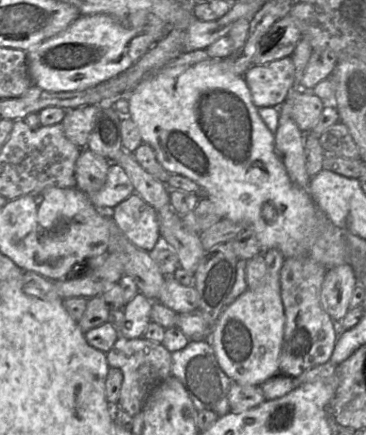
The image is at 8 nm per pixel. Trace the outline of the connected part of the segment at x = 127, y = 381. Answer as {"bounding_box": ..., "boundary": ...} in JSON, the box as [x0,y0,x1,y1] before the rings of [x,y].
{"bounding_box":[106,336,172,416],"boundary":[[[121,336],[106,353],[109,367],[118,368],[123,373],[118,405],[129,415],[134,416],[141,412],[152,390],[172,375],[171,355],[163,343],[145,337],[126,339]]]}

